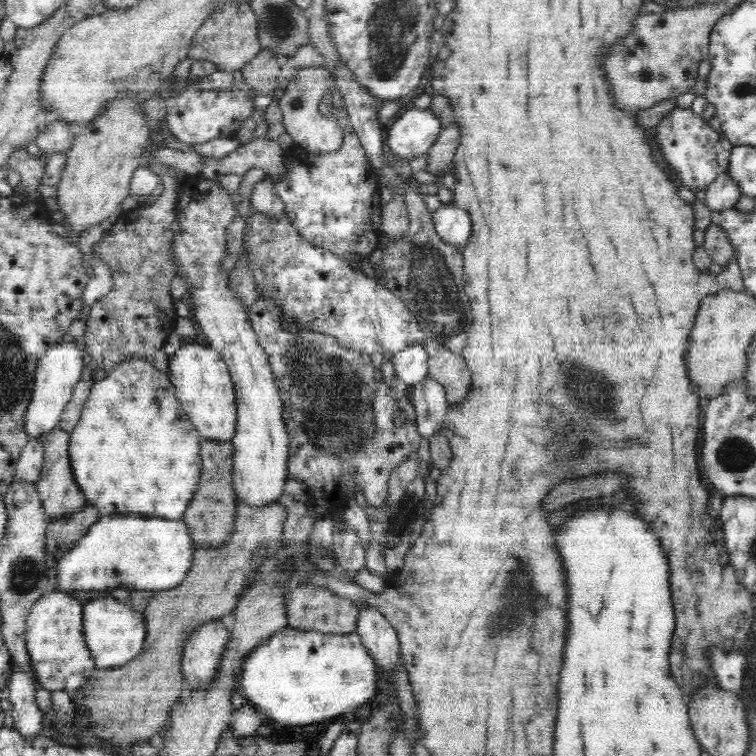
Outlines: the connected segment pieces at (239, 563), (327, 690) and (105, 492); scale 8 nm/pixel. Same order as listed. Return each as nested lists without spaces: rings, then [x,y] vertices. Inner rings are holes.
[[[279,500],[271,502],[270,505],[264,505],[263,508],[252,508],[252,505],[238,504],[236,507],[236,522],[234,522],[234,530],[223,544],[215,549],[205,549],[202,547],[196,548],[192,556],[192,566],[190,566],[190,570],[188,570],[186,578],[184,578],[184,580],[174,588],[155,591],[155,594],[149,599],[149,602],[146,604],[143,612],[147,632],[144,640],[144,646],[140,654],[136,655],[136,658],[133,658],[130,662],[127,662],[122,666],[106,669],[106,672],[103,672],[103,669],[100,669],[100,672],[98,673],[102,673],[102,676],[100,676],[98,680],[94,680],[92,684],[85,684],[84,682],[84,688],[80,688],[78,690],[78,702],[80,702],[80,706],[82,706],[86,712],[90,712],[90,714],[92,714],[92,732],[94,732],[100,740],[108,740],[112,746],[116,744],[116,746],[128,748],[130,744],[136,744],[136,742],[142,742],[143,744],[144,741],[150,741],[160,730],[164,729],[164,724],[168,721],[168,713],[171,712],[171,707],[179,700],[181,690],[183,690],[185,680],[183,679],[181,662],[188,637],[192,632],[194,632],[194,630],[198,630],[200,626],[210,622],[210,620],[226,619],[228,614],[232,614],[232,609],[236,606],[236,602],[237,599],[240,598],[240,594],[244,592],[244,588],[248,586],[248,582],[252,582],[252,570],[256,570],[256,565],[252,565],[252,556],[256,554],[257,550],[260,550],[260,546],[267,546],[268,550],[276,550],[276,546],[278,546],[278,542],[280,542],[280,538],[282,538],[282,530],[285,520],[286,509],[280,505]]]
[[[287,626],[279,630],[278,633],[274,633],[264,644],[256,646],[247,656],[246,661],[243,662],[243,669],[244,672],[240,677],[241,688],[244,689],[242,691],[243,696],[247,698],[249,703],[255,706],[257,711],[261,711],[268,720],[287,726],[302,726],[304,724],[318,723],[320,720],[326,720],[326,718],[332,720],[332,716],[338,717],[339,714],[344,716],[344,712],[354,712],[354,708],[358,708],[360,704],[368,702],[378,692],[376,691],[378,672],[376,672],[375,659],[362,646],[360,635],[356,630],[352,630],[350,634],[324,634],[323,631],[310,630],[305,632]]]
[[[130,359],[91,386],[81,417],[71,431],[71,469],[87,504],[95,506],[103,515],[142,515],[182,520],[188,504],[194,499],[201,476],[201,441],[200,433],[187,419],[177,399],[169,373],[158,370],[143,359]]]

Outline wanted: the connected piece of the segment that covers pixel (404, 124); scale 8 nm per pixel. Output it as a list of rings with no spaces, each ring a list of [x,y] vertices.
[[[416,106],[404,110],[391,125],[386,138],[387,148],[398,156],[404,156],[404,163],[419,155],[427,155],[443,129],[435,113],[429,108]]]

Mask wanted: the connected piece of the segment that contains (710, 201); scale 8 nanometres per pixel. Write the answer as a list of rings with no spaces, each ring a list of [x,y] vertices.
[[[726,170],[703,191],[701,197],[710,211],[716,211],[732,209],[740,195],[738,185],[731,180]]]

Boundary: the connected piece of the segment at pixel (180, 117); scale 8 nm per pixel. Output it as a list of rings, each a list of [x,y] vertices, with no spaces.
[[[188,87],[173,97],[164,99],[165,124],[167,130],[184,145],[191,146],[202,142],[208,142],[213,138],[232,136],[238,132],[242,122],[254,112],[252,100],[244,96],[238,88],[228,90],[202,90]]]

